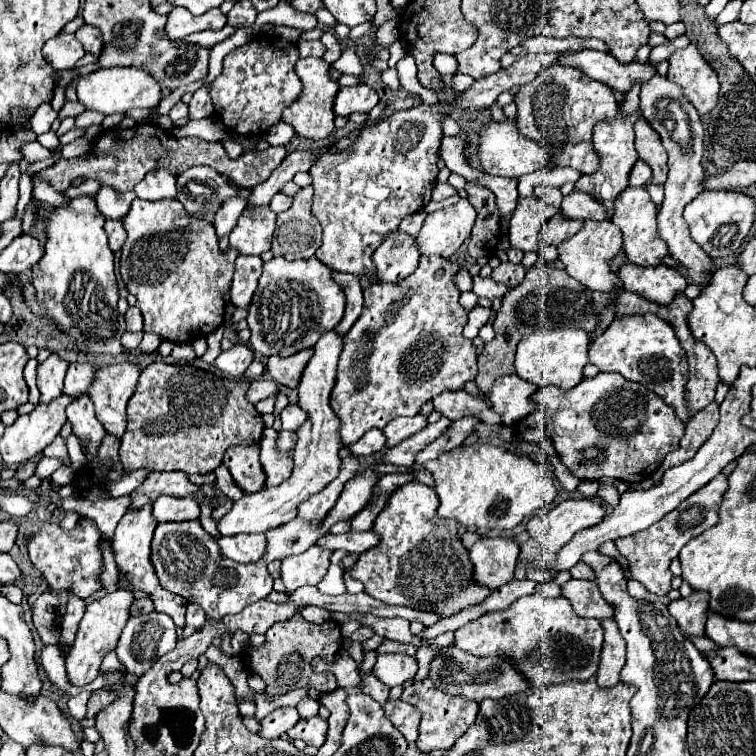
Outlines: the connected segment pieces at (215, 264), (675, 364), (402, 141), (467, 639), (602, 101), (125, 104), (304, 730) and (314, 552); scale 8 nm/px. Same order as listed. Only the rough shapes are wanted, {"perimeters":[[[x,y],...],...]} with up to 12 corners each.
{"perimeters":[[[133,200],[121,278],[145,332],[223,324],[237,250],[179,200]],[[655,314],[615,318],[589,362],[689,420],[687,358]],[[395,112],[311,166],[317,258],[371,254],[431,202],[441,116]],[[521,596],[455,630],[531,688],[587,682],[603,628],[567,598]],[[549,66],[515,94],[517,130],[557,166],[599,170],[609,86]],[[107,68],[75,82],[87,110],[153,108],[161,86],[137,68]],[[319,716],[299,720],[289,738],[301,738],[311,746],[323,746],[327,720]],[[311,546],[281,564],[287,594],[317,586],[329,568],[329,550]]]}

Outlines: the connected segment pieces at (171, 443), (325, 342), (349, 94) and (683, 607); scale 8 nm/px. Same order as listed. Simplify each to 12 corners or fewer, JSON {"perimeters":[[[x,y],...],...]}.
{"perimeters":[[[153,362],[127,406],[121,462],[213,472],[259,444],[249,380]],[[343,336],[311,350],[297,404],[295,468],[281,486],[245,494],[221,536],[265,534],[339,476],[339,418],[329,406]],[[369,84],[337,92],[335,114],[369,112],[379,94]],[[709,594],[671,602],[669,614],[689,636],[705,636]]]}

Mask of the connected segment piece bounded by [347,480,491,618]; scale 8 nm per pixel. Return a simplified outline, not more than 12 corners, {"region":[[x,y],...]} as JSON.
{"region":[[397,488],[347,574],[443,618],[487,598],[437,494]]}

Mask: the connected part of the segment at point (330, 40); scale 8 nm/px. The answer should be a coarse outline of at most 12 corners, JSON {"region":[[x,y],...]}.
{"region":[[323,32],[321,42],[327,48],[323,60],[333,64],[343,46],[331,32]]}

